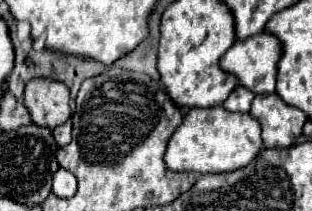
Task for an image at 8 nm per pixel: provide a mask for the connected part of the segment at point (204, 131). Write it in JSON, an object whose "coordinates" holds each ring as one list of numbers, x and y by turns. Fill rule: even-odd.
{"coordinates":[[224,106,192,108,168,142,164,162,176,172,234,172,248,166,262,150,260,122,250,114,228,112]]}

